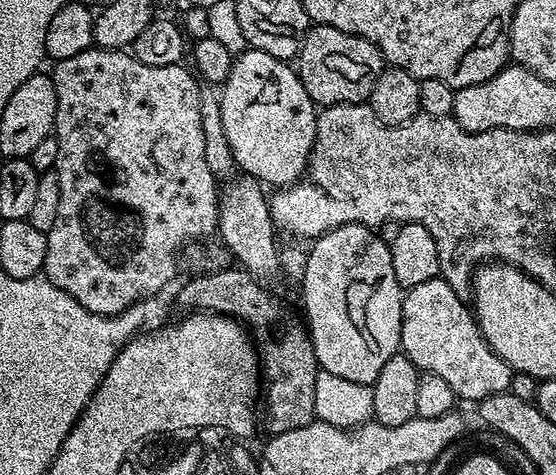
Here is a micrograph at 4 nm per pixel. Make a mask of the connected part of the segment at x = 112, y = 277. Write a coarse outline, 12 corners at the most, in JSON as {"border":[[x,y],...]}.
{"border":[[53,62],[42,273],[116,317],[218,228],[185,64]]}

